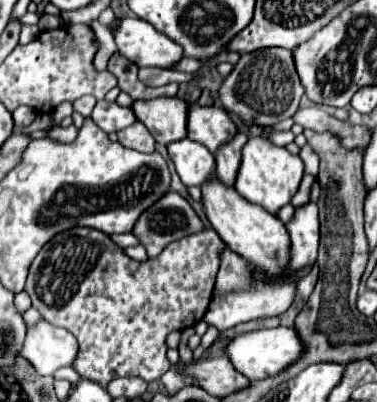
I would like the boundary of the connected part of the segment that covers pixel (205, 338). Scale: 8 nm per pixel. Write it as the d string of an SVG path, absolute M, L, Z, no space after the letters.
M208 326L206 333L202 336L199 346L193 351L194 360L198 360L203 357L203 353L208 349L214 340L219 335L219 331L213 327Z

